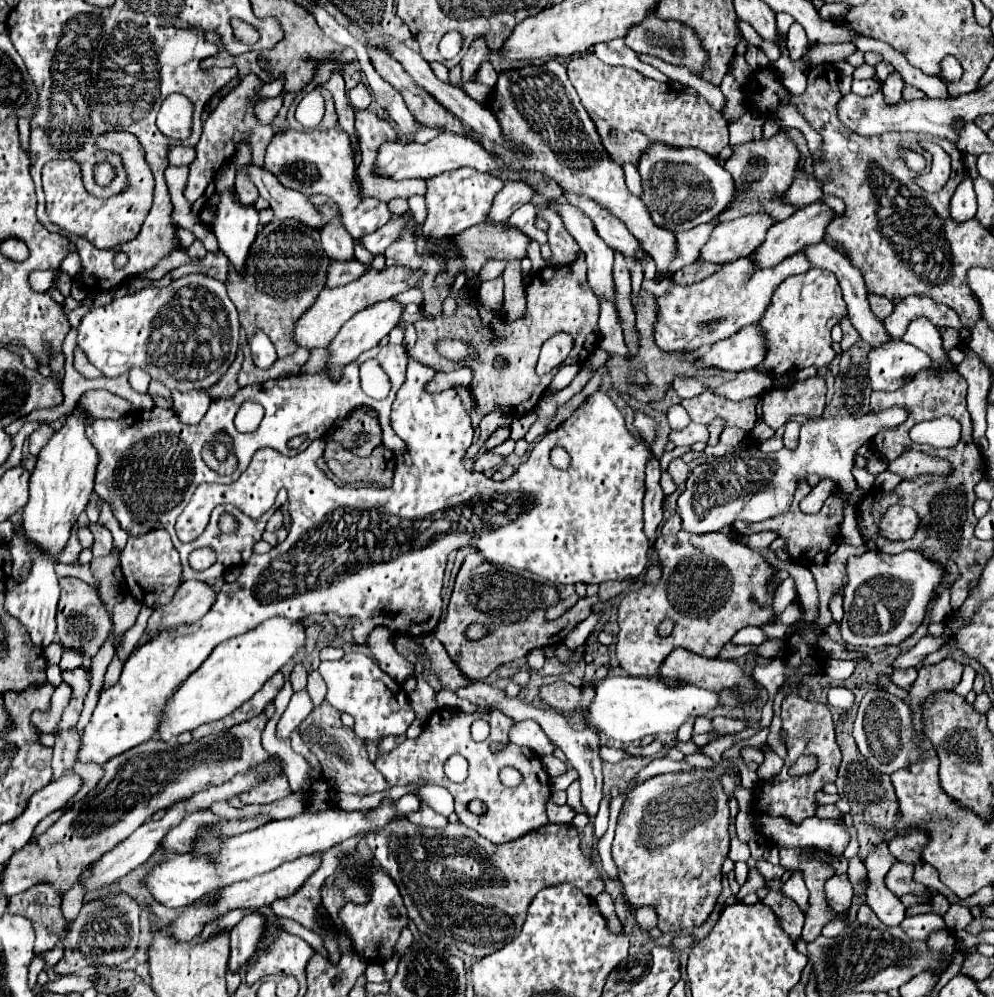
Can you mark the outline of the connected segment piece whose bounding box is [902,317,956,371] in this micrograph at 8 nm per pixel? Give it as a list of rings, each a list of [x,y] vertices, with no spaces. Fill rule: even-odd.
[[[924,317],[914,319],[902,339],[906,343],[922,349],[930,359],[936,359],[936,363],[940,363],[940,367],[944,367],[944,371],[956,371],[956,365],[948,359],[948,355],[942,347],[938,329],[928,319],[924,319]]]

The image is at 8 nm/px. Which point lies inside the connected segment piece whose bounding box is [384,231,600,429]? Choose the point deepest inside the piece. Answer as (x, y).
(559, 299)

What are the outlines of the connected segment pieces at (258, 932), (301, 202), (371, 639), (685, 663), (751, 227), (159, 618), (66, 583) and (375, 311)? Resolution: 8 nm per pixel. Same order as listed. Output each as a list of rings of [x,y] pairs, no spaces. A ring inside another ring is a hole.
[[[258,911],[248,913],[238,925],[232,927],[228,971],[240,973],[240,969],[248,965],[248,961],[256,955],[258,943],[262,941],[266,929],[266,917]]]
[[[248,163],[246,175],[256,185],[258,193],[270,203],[276,219],[298,219],[300,223],[316,229],[322,229],[326,225],[322,221],[322,215],[314,209],[306,195],[300,195],[300,191],[284,187],[276,179],[276,175],[270,175],[268,171],[264,171],[264,167]]]
[[[378,625],[366,637],[364,647],[378,661],[382,671],[386,671],[392,679],[398,679],[398,683],[402,683],[408,679],[408,675],[414,673],[414,665],[410,665],[400,653],[396,653],[392,639],[394,637],[392,637],[390,629]]]
[[[678,647],[664,659],[664,667],[660,667],[662,677],[678,677],[688,683],[722,691],[730,687],[740,687],[744,699],[752,699],[756,695],[754,681],[744,675],[744,671],[734,661],[724,659],[708,659],[702,655],[692,655],[692,651],[684,651]]]
[[[750,213],[732,221],[720,223],[708,243],[700,251],[702,261],[728,263],[740,257],[750,255],[754,249],[764,243],[768,227],[776,221],[768,213]]]
[[[184,581],[176,591],[170,605],[162,609],[154,609],[148,619],[148,627],[142,639],[148,639],[152,633],[164,627],[176,627],[180,623],[194,623],[198,621],[214,603],[216,591],[208,583],[200,581]]]
[[[60,579],[60,603],[58,603],[58,637],[64,647],[72,647],[82,651],[84,655],[84,667],[90,669],[90,657],[98,651],[98,647],[104,643],[112,629],[110,613],[104,611],[106,607],[100,603],[98,593],[92,585],[80,579]]]
[[[388,299],[388,301],[380,301],[380,303],[376,303],[376,305],[370,305],[370,307],[362,309],[362,311],[358,311],[358,313],[340,329],[340,333],[334,337],[334,341],[328,345],[328,349],[330,349],[330,353],[332,353],[332,355],[330,355],[330,361],[328,361],[328,367],[332,367],[332,375],[338,377],[338,375],[340,375],[340,373],[338,373],[340,367],[344,367],[344,365],[350,363],[352,359],[356,359],[360,353],[376,347],[376,345],[380,343],[380,339],[386,337],[386,335],[390,333],[390,329],[400,323],[400,317],[402,317],[404,309],[406,309],[406,305],[402,305],[402,303],[394,301],[394,299]]]

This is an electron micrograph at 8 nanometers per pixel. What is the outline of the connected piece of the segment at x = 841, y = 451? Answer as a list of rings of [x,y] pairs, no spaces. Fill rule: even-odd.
[[[892,407],[876,415],[868,413],[864,417],[812,419],[802,427],[800,443],[796,449],[782,447],[774,453],[762,453],[758,447],[750,447],[722,455],[714,461],[700,463],[692,469],[686,487],[678,497],[682,527],[690,533],[710,533],[720,531],[722,527],[730,527],[738,519],[756,523],[786,513],[798,481],[808,475],[832,479],[836,487],[842,489],[850,497],[850,503],[856,507],[866,495],[864,491],[860,491],[852,475],[854,455],[858,447],[868,443],[880,429],[896,427],[904,419],[904,407]]]

